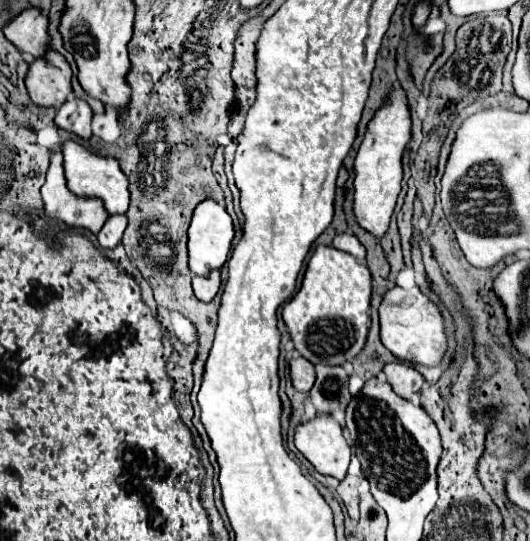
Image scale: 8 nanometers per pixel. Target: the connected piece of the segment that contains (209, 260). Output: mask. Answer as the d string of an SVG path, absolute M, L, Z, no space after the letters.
M213 199L199 203L189 227L189 269L199 277L209 275L209 271L221 271L231 251L233 237L235 237L233 219L225 211L225 207L221 207Z

